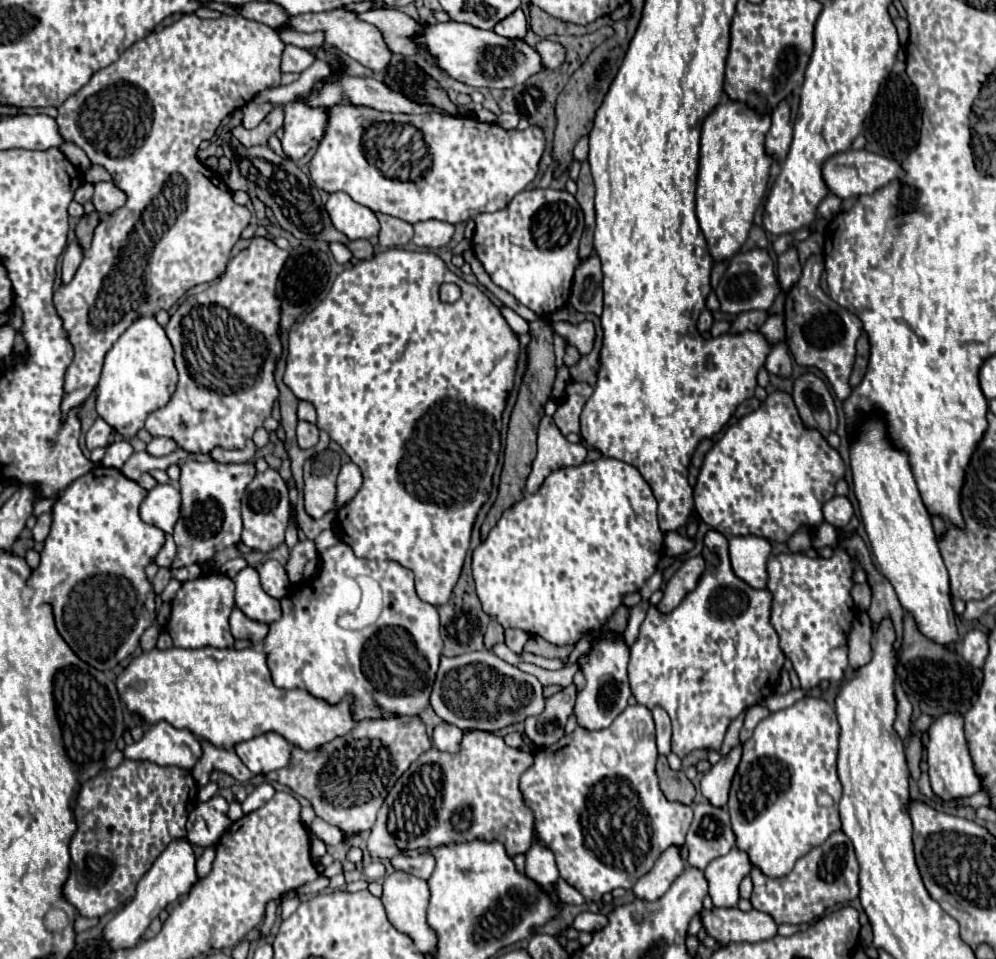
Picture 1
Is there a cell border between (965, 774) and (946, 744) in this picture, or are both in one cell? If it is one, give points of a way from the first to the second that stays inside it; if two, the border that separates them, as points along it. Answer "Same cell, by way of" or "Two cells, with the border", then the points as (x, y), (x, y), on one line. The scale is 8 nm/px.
Same cell, by way of (958, 770)

